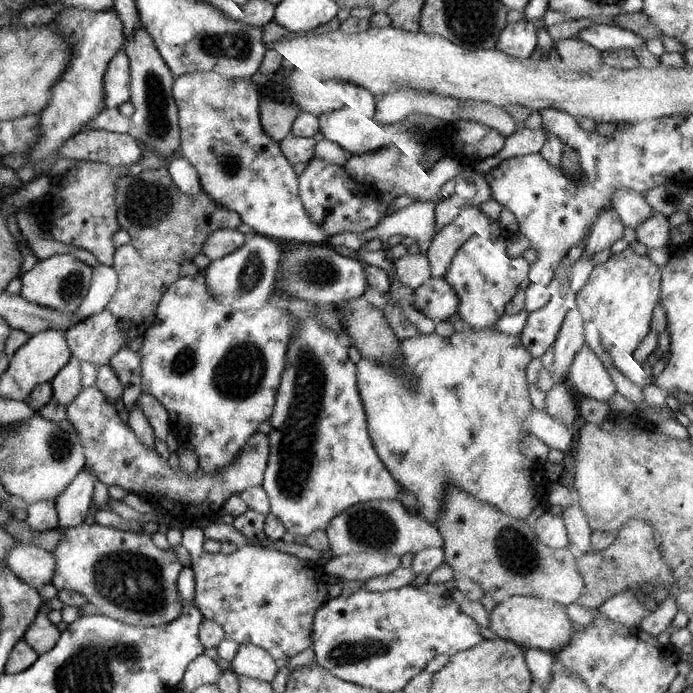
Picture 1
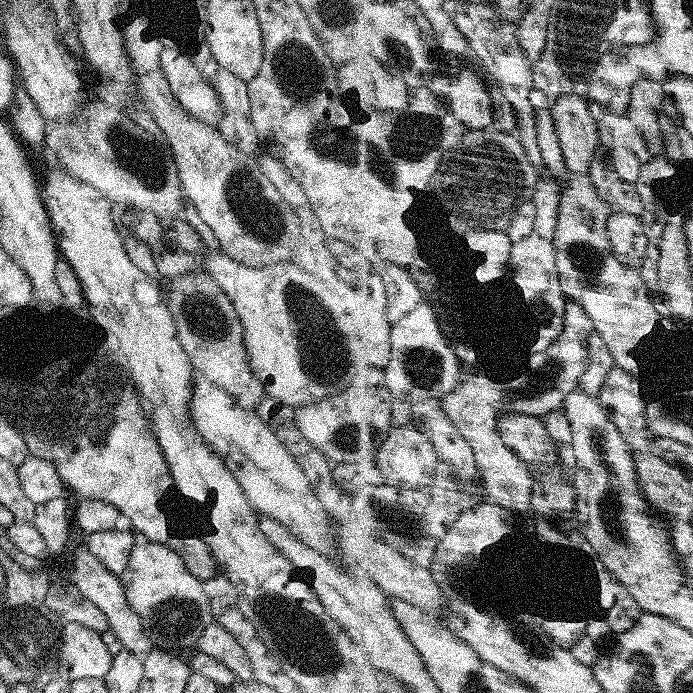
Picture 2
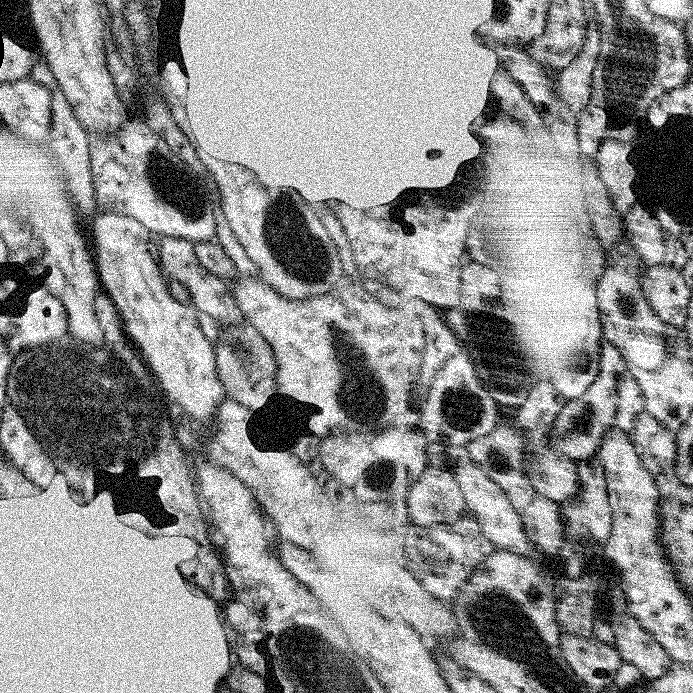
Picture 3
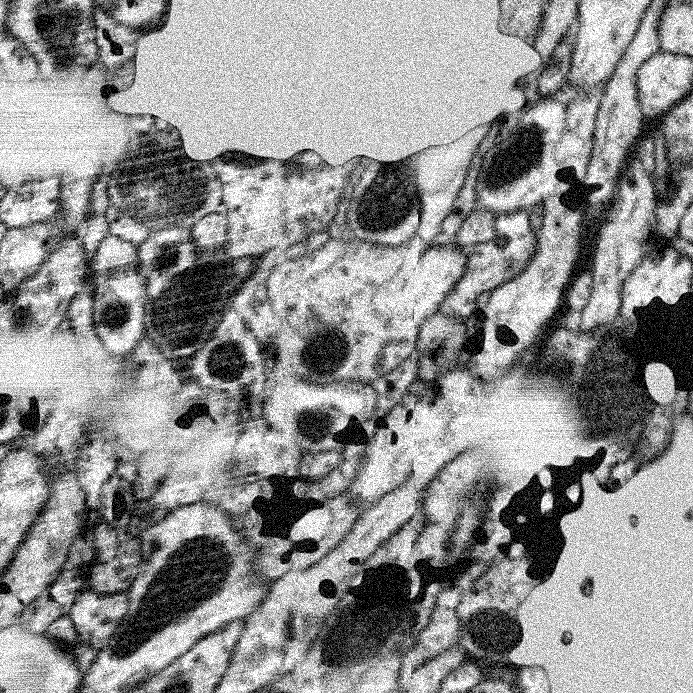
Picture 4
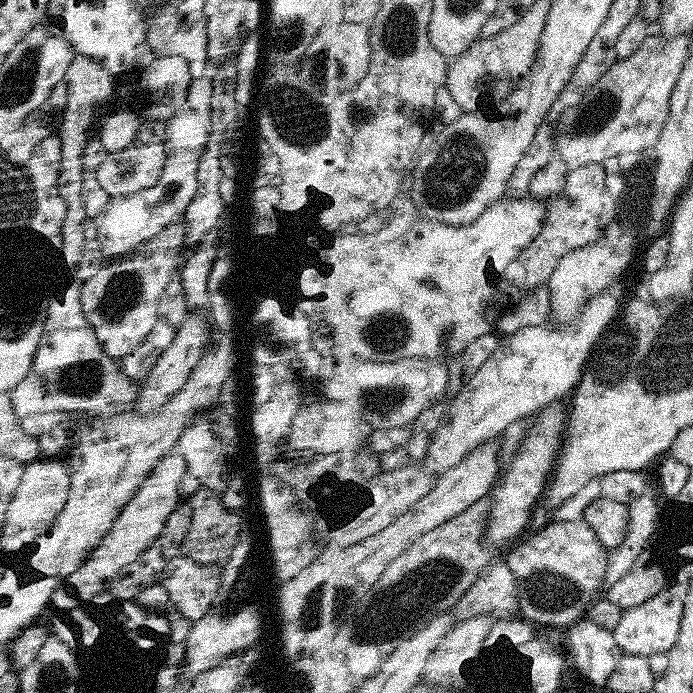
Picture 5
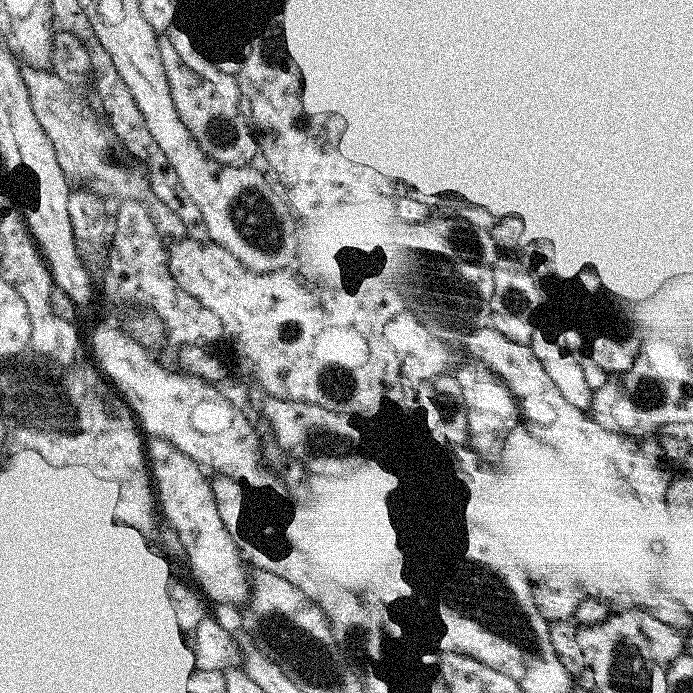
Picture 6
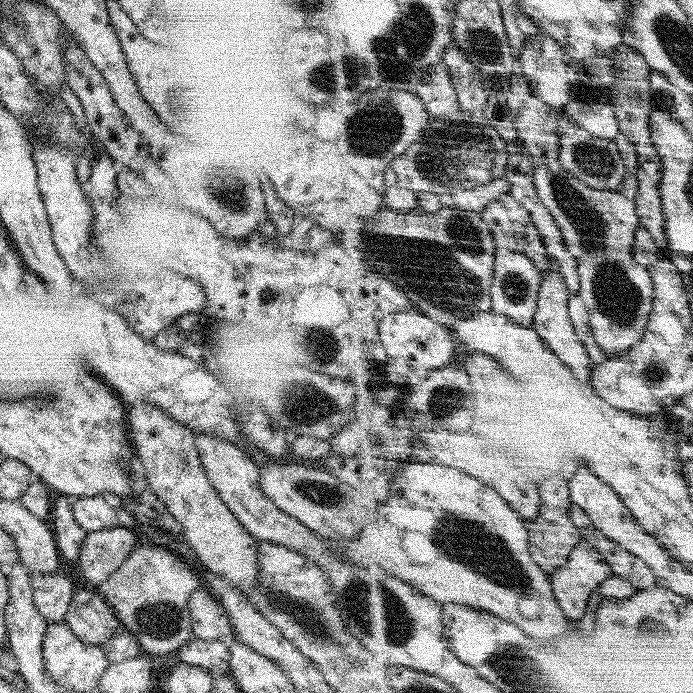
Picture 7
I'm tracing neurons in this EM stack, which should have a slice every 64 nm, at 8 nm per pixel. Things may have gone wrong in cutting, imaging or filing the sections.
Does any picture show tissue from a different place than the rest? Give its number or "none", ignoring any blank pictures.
1

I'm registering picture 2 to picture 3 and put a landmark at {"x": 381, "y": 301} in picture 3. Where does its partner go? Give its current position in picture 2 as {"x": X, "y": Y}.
{"x": 339, "y": 262}

